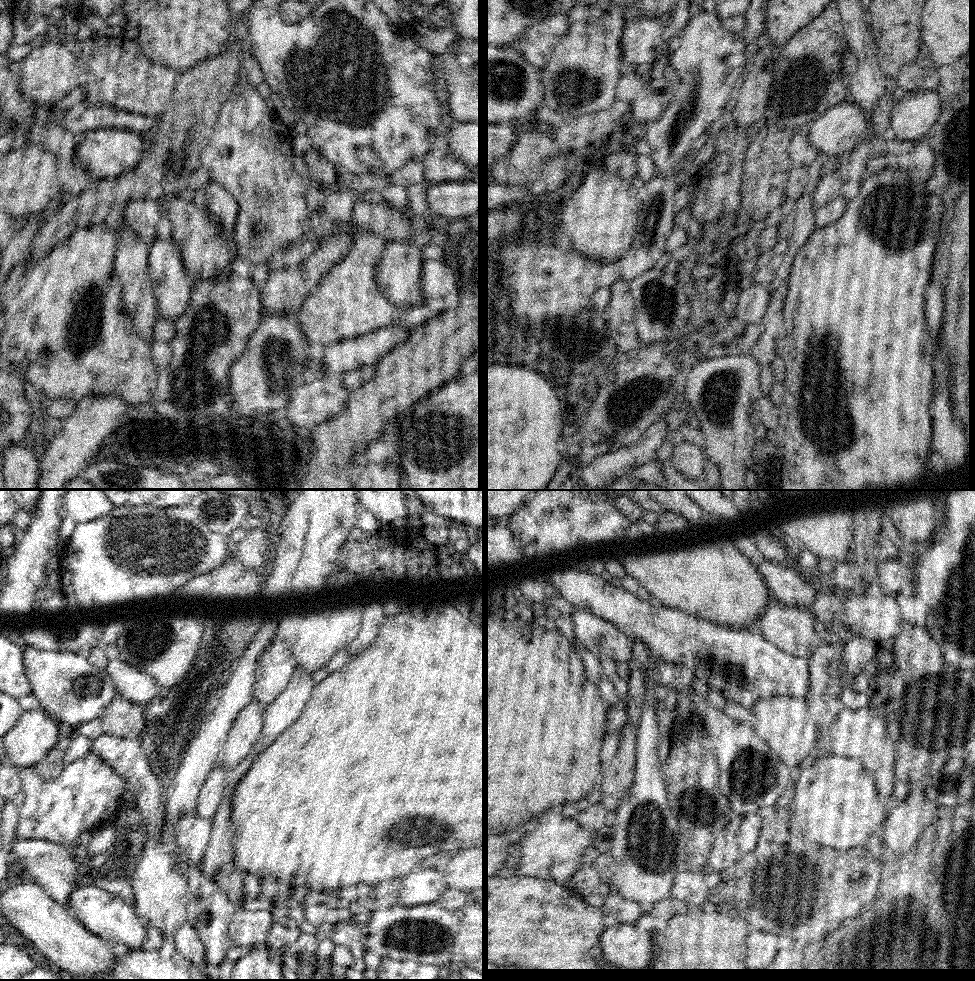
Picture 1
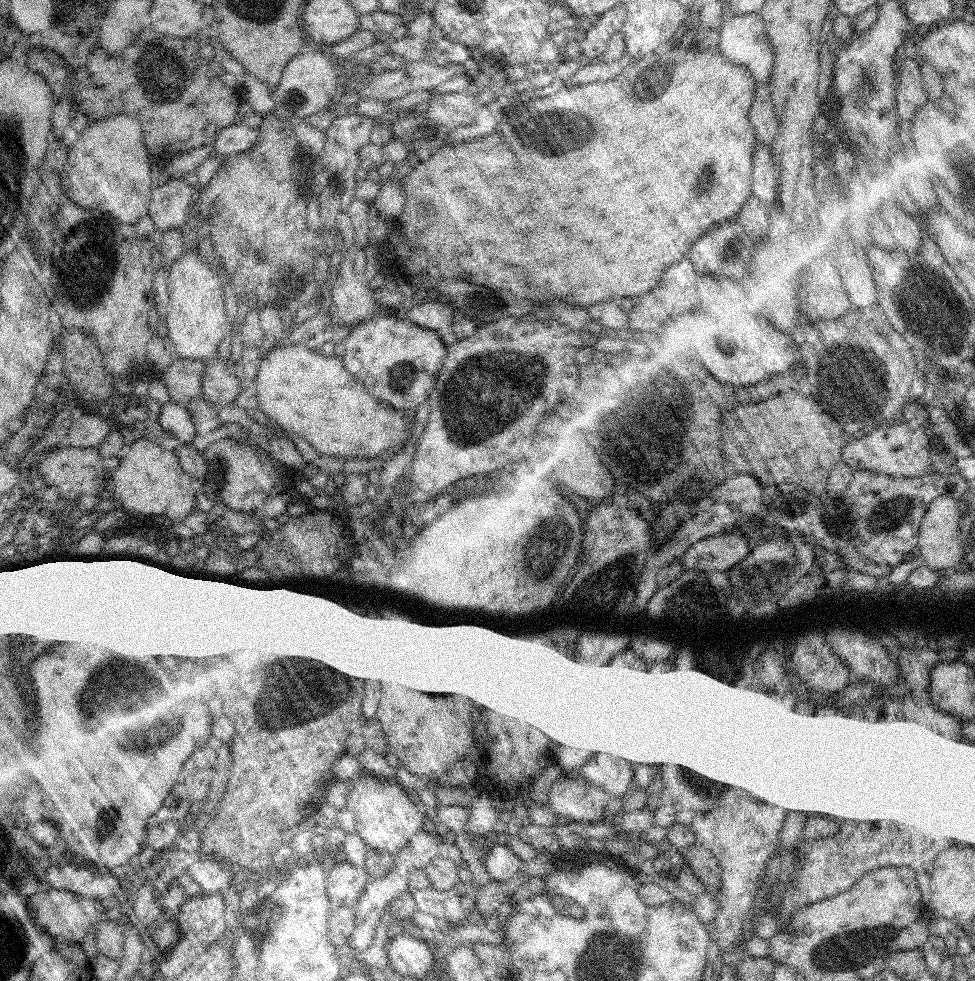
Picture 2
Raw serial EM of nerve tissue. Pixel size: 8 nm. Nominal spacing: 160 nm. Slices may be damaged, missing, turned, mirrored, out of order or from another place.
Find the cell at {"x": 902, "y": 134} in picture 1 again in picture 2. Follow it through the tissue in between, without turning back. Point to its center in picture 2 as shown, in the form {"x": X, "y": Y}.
{"x": 67, "y": 917}

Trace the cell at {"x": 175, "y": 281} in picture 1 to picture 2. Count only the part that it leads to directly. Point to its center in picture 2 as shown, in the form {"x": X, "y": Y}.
{"x": 865, "y": 657}

